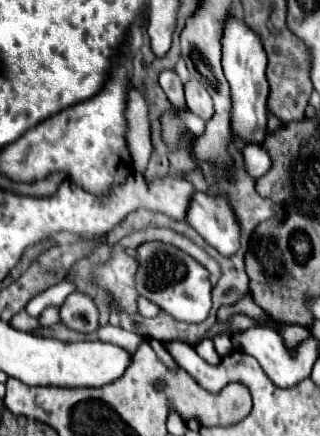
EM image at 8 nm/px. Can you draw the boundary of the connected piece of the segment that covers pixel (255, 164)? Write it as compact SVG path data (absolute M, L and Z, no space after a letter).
M261 144L245 146L243 148L243 162L245 162L245 172L253 180L259 180L271 168L271 160L269 160L265 148L261 148Z

